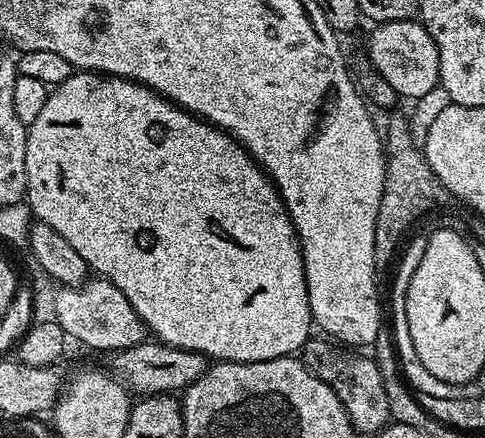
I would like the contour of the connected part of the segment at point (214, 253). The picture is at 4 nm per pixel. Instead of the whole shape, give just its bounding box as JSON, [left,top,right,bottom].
[25,71,313,362]

